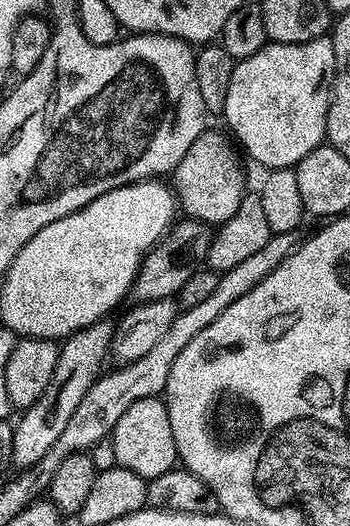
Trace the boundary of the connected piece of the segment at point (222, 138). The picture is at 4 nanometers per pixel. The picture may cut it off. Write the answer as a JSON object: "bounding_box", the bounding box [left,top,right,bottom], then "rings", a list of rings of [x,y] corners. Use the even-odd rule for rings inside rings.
{"bounding_box":[173,128,247,226],"rings":[[[207,128],[196,138],[187,150],[183,160],[173,171],[177,187],[180,209],[187,215],[197,218],[198,223],[205,222],[211,226],[225,223],[235,214],[242,202],[247,187],[241,162],[228,135],[213,128]],[[201,221],[201,222],[200,222]]]}

